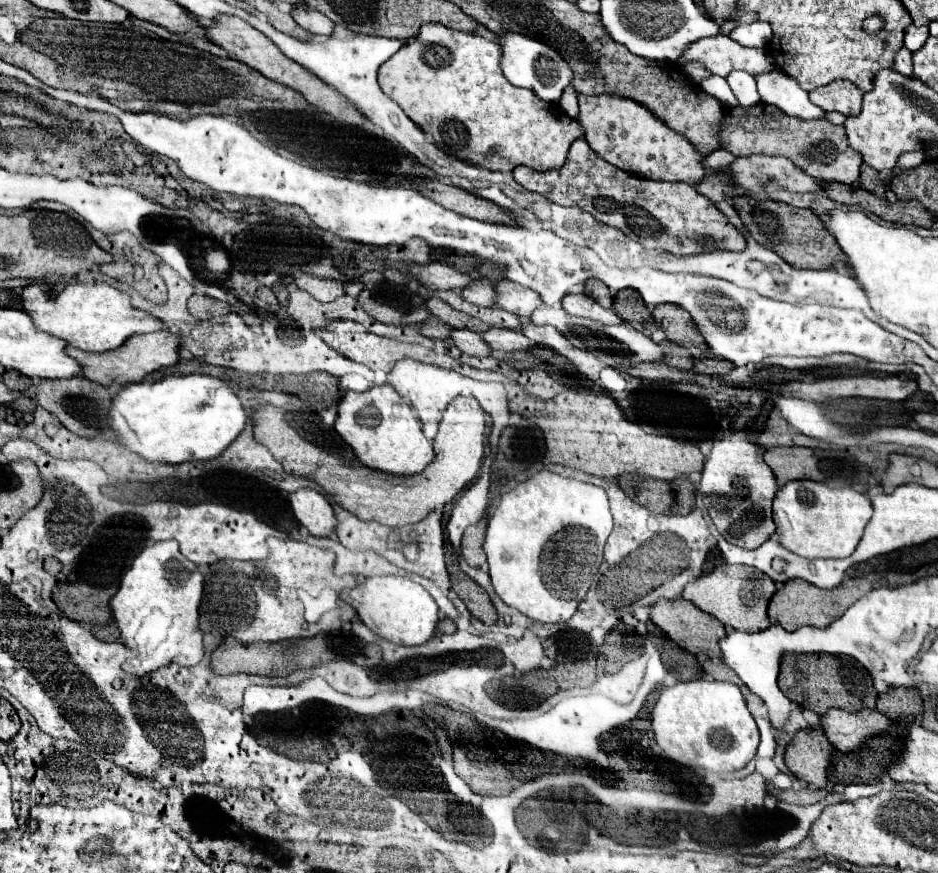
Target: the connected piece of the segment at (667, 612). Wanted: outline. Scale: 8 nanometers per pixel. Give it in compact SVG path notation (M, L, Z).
M659 598L655 604L651 604L651 614L649 614L651 622L661 628L677 646L685 648L687 652L691 654L701 654L705 652L705 656L709 658L719 658L721 652L719 652L719 638L723 638L723 624L705 614L703 610L699 610L695 604L691 604L689 600L665 600L665 598Z

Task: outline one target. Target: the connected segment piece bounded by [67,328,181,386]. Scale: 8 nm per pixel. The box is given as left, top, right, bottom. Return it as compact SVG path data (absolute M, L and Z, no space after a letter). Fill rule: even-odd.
M163 328L163 330L151 332L151 334L135 334L123 346L109 350L105 354L83 352L73 346L67 348L67 354L71 358L77 358L83 364L83 376L87 376L89 380L95 380L103 386L131 384L131 382L141 382L149 372L155 372L155 370L167 368L167 366L175 366L179 362L179 344L181 344L179 338L181 338L179 334L173 334L167 328Z

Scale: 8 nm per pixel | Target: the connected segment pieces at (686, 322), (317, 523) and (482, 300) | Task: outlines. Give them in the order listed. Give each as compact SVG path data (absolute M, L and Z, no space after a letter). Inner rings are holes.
M659 304L653 310L653 318L655 318L657 326L665 332L667 340L671 340L675 344L701 346L705 342L697 330L697 326L693 324L689 312L685 312L681 306Z
M299 488L289 494L289 504L295 518L313 534L313 536L329 536L335 528L333 508L323 494L313 488Z
M477 280L473 286L463 288L461 294L467 302L473 302L477 306L495 306L495 298L497 298L495 286L487 280Z

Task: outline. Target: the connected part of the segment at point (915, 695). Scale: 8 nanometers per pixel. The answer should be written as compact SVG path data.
M889 688L877 698L877 710L885 712L889 718L901 714L921 714L921 694L917 688Z

